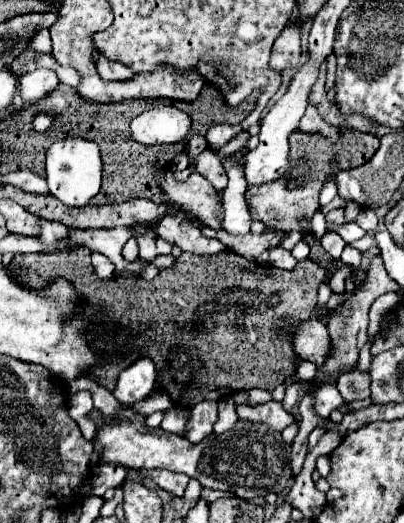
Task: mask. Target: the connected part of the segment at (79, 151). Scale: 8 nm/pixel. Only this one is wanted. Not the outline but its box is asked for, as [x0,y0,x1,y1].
[46,137,102,207]

